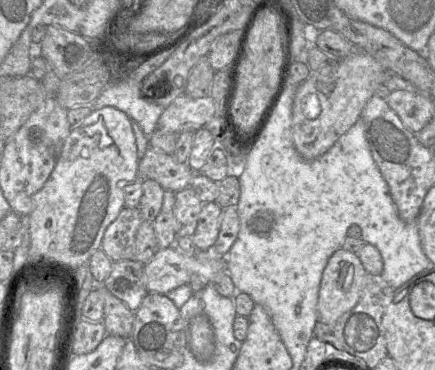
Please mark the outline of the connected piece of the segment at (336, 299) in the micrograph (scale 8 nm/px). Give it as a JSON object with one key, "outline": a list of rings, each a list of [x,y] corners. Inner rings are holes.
{"outline":[[[336,250],[322,273],[318,296],[318,320],[332,324],[358,302],[366,270],[357,253]]]}

